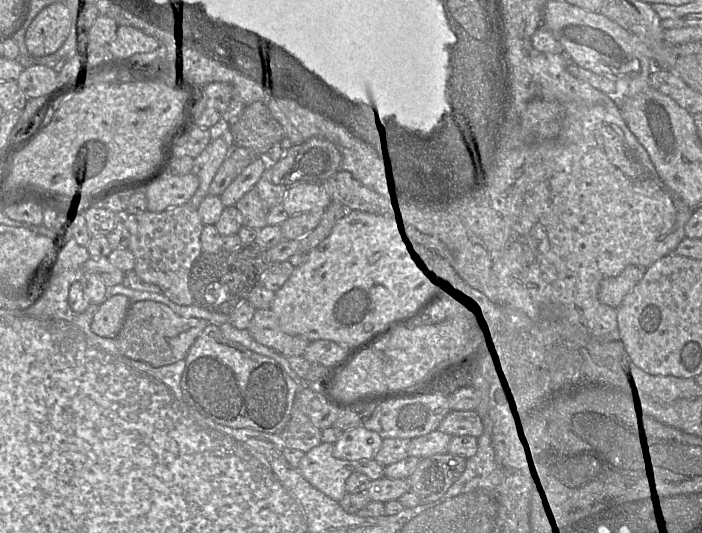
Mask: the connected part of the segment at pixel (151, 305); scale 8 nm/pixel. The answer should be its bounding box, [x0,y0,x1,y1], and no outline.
[115,300,208,367]

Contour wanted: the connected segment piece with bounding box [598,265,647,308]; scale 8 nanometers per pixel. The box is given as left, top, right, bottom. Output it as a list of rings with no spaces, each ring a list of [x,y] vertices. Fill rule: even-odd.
[[[630,265],[618,276],[604,279],[599,287],[598,299],[601,303],[617,308],[623,298],[643,278],[647,268]]]

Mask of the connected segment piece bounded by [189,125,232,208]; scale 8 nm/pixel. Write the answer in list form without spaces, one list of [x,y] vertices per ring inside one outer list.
[[[221,125],[214,131],[214,137],[209,144],[194,158],[191,173],[198,178],[199,186],[189,201],[191,206],[198,208],[204,197],[208,195],[213,177],[231,150],[230,131],[228,127]]]

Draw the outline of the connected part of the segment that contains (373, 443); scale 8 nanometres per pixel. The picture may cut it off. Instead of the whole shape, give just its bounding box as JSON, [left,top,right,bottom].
[333,426,383,462]

